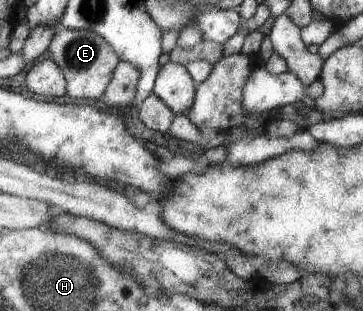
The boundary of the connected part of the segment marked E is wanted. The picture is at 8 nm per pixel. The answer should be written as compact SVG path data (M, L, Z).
M59 27L53 39L49 42L50 58L59 67L64 75L65 96L69 98L99 99L101 93L105 91L107 83L111 81L114 67L117 65L117 54L97 33L87 30L70 30Z

